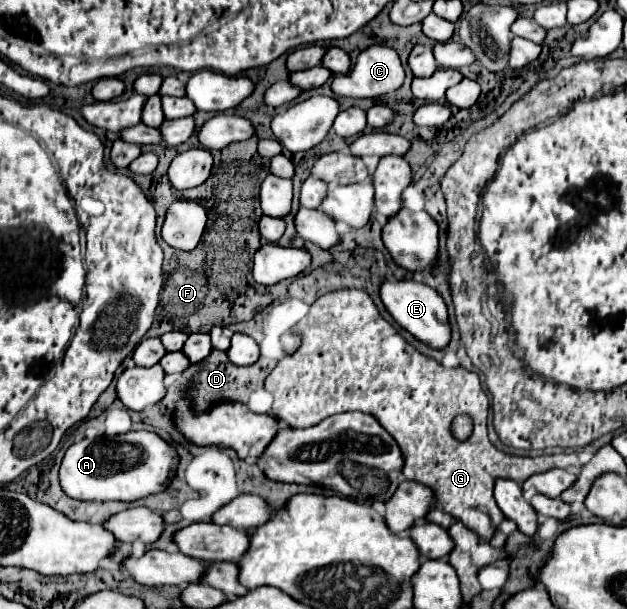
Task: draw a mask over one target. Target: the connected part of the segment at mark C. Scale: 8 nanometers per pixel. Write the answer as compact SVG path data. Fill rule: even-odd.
M371 46L363 50L355 62L355 66L347 74L335 74L333 76L333 92L337 96L349 96L349 98L379 98L383 94L389 94L397 90L405 80L405 70L399 60L399 54L389 46Z

